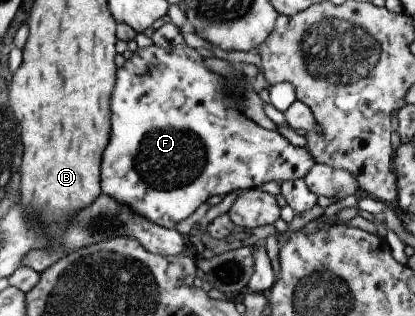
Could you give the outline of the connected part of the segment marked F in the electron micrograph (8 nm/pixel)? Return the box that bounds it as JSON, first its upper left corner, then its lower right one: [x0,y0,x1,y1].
[101,45,316,229]

